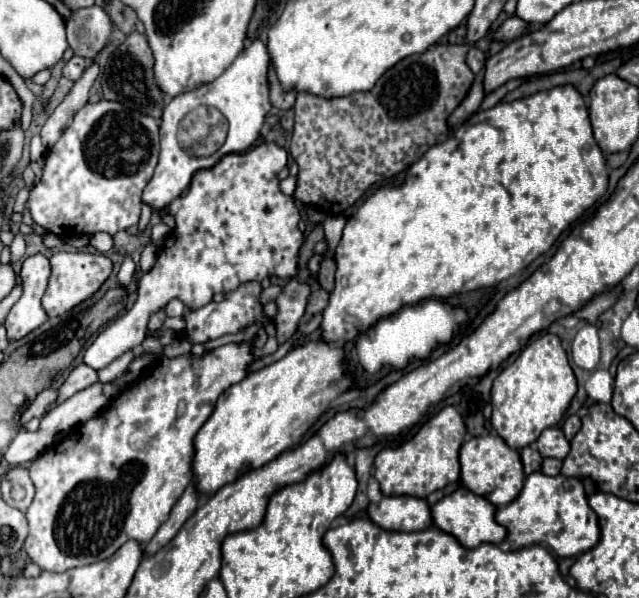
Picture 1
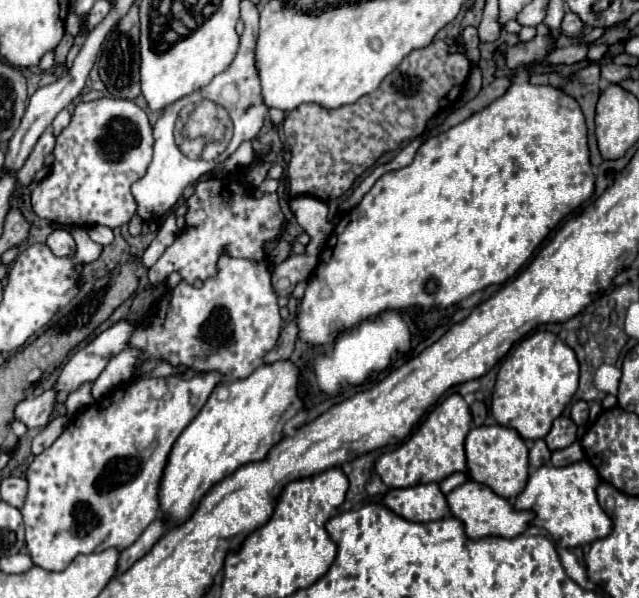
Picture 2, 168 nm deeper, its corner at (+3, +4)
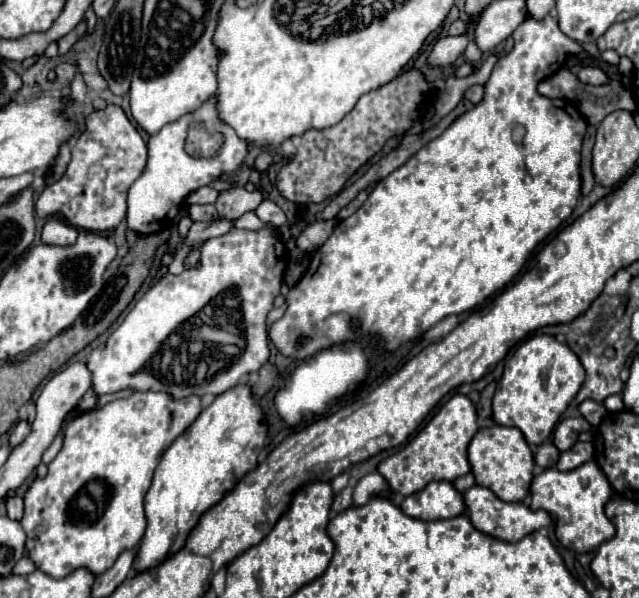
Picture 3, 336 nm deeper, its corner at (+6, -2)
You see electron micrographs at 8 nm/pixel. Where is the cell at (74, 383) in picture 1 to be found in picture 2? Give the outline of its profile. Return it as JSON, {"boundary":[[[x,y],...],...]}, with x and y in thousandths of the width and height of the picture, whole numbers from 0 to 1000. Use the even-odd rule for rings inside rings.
{"boundary":[[[78,649],[56,666],[34,669],[25,679],[25,699],[31,699],[44,716],[66,716],[81,696],[81,676],[88,676],[88,662],[81,662]]]}

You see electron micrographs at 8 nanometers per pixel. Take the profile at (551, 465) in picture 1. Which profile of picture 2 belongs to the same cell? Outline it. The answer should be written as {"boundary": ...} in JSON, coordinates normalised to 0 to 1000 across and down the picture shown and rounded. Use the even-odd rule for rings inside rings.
{"boundary":[[[898,739],[895,746],[883,749],[883,753],[870,753],[864,756],[864,769],[861,776],[864,779],[889,779],[889,776],[898,776],[905,769],[914,766],[914,756],[911,756],[911,746],[905,739]]]}

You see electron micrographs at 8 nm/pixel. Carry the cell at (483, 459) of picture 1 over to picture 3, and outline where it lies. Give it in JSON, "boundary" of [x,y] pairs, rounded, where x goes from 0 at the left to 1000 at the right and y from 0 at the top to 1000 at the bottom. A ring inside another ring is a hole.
{"boundary":[[[768,712],[753,716],[734,742],[734,776],[750,813],[772,819],[790,839],[818,839],[828,829],[834,803],[834,756],[828,753],[822,729],[809,716]]]}

